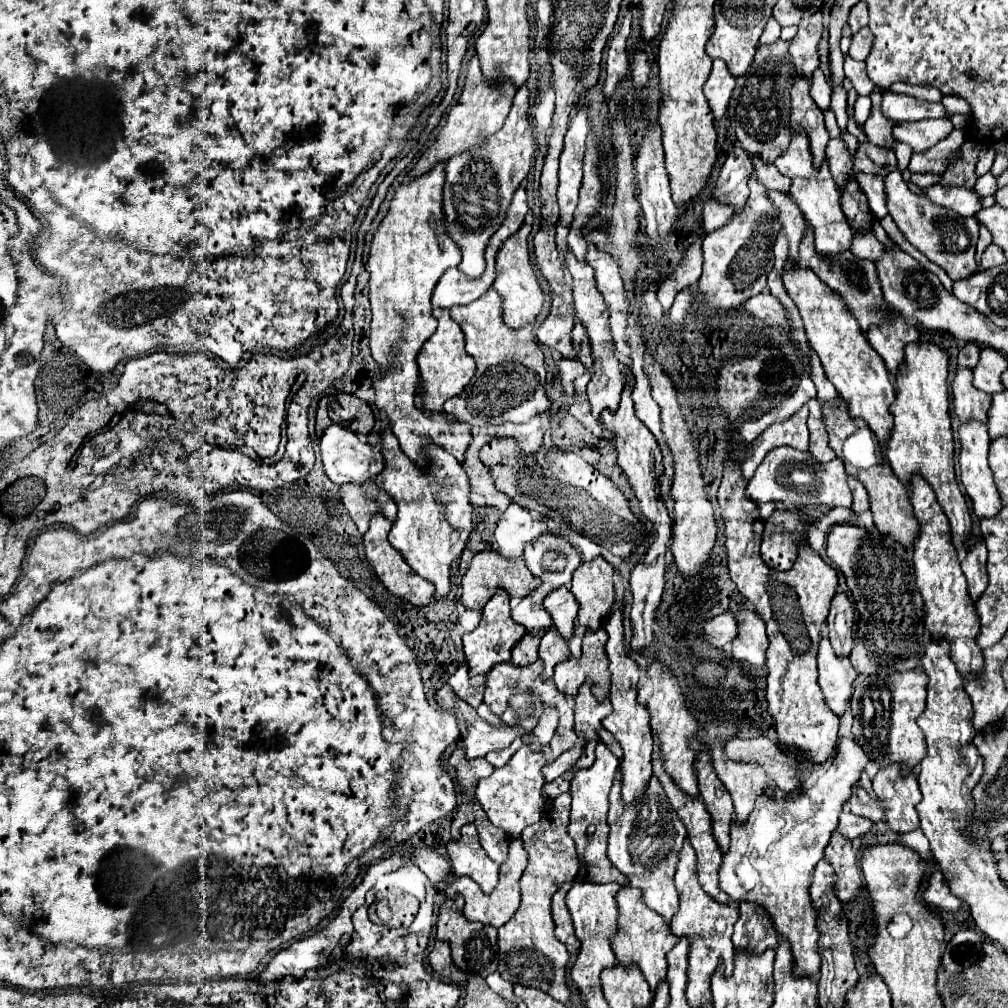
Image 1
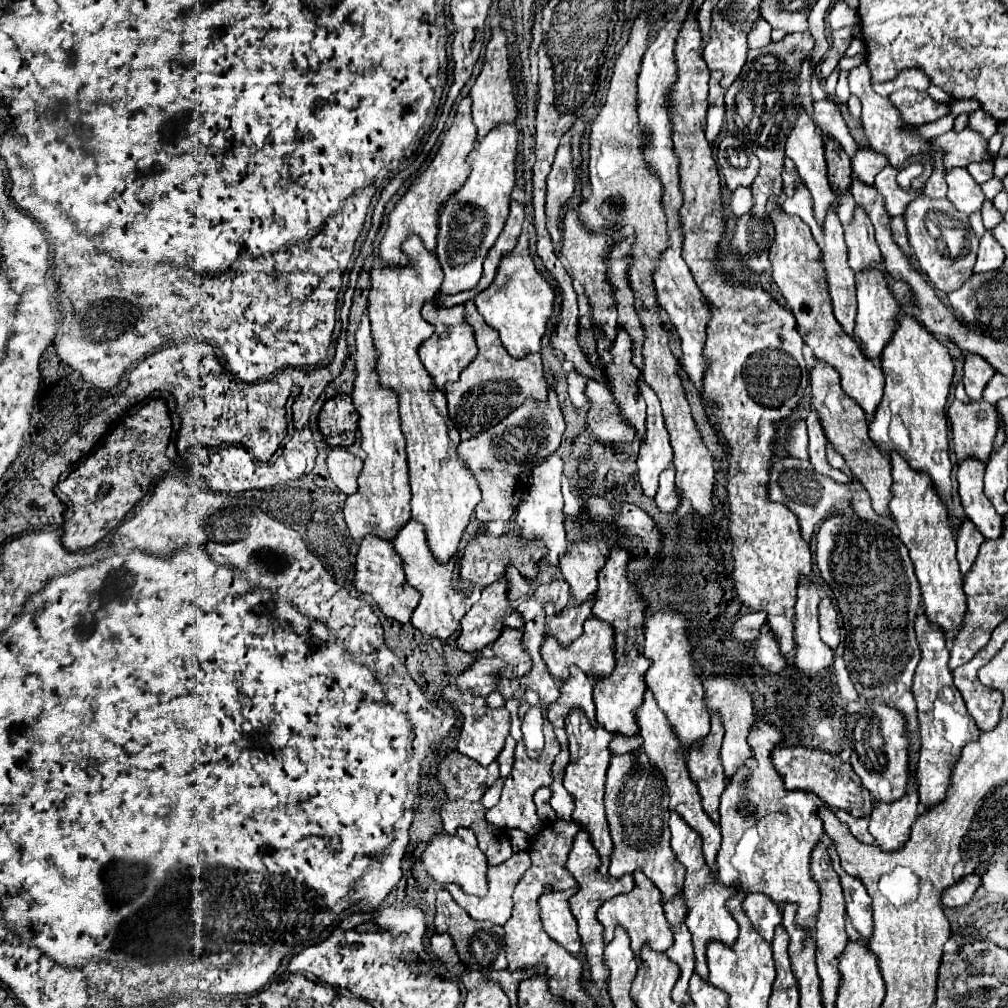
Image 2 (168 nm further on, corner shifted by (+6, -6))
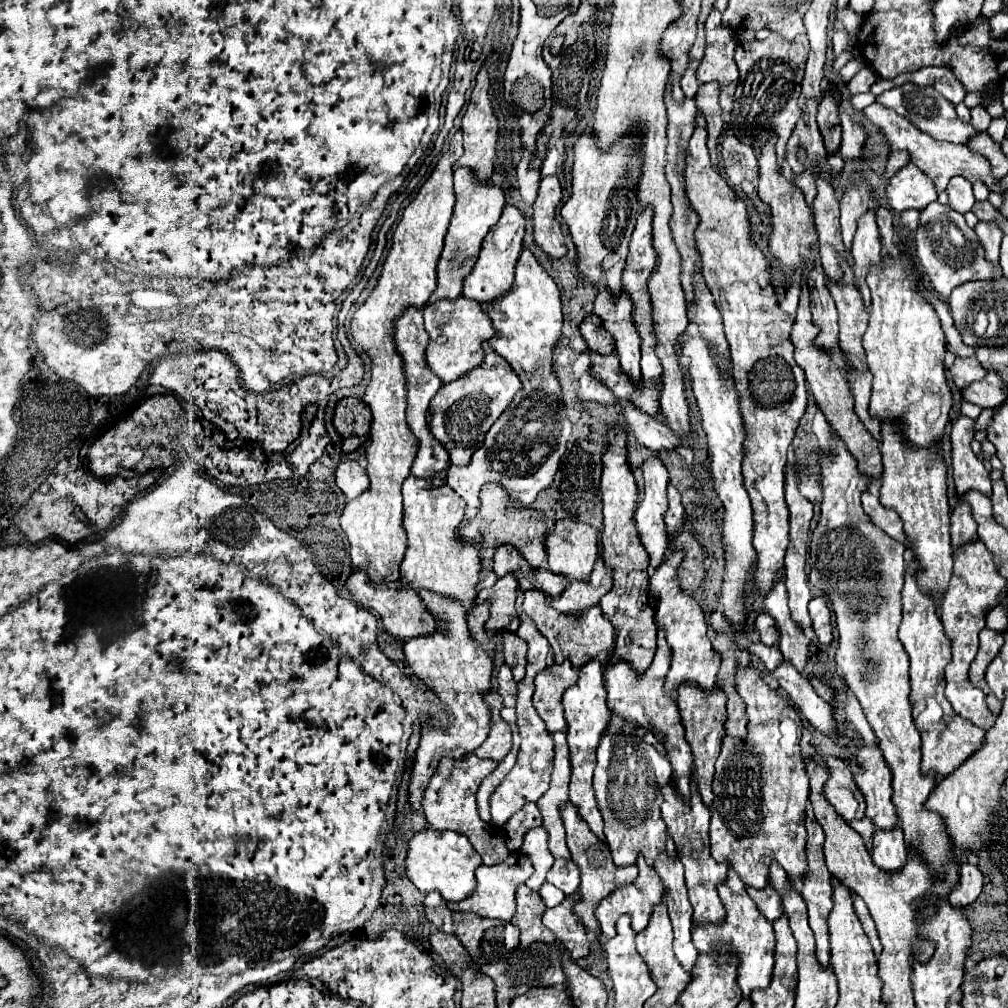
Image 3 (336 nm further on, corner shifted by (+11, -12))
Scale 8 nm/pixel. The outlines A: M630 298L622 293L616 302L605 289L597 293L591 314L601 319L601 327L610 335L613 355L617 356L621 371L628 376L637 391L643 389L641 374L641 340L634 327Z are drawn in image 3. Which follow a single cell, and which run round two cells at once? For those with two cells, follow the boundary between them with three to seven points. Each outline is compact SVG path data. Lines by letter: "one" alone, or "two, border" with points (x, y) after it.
A: one

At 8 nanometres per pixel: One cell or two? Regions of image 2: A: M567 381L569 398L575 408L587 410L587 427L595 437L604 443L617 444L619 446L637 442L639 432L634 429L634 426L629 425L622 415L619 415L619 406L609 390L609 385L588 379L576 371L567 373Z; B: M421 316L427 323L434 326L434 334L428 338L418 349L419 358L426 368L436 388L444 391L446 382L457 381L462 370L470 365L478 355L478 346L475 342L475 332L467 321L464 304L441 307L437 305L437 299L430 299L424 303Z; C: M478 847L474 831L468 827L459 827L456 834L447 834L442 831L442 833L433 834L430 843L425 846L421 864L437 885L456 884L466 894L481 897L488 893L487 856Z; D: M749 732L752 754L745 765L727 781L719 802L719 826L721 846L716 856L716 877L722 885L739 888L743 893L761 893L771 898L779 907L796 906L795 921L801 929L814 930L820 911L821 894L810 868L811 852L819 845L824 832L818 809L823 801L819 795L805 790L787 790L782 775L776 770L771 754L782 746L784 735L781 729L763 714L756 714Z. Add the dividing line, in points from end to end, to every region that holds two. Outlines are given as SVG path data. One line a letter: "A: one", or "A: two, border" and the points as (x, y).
A: two, border (589, 379), (585, 387), (585, 394), (589, 401), (587, 410)
B: one
C: one
D: one

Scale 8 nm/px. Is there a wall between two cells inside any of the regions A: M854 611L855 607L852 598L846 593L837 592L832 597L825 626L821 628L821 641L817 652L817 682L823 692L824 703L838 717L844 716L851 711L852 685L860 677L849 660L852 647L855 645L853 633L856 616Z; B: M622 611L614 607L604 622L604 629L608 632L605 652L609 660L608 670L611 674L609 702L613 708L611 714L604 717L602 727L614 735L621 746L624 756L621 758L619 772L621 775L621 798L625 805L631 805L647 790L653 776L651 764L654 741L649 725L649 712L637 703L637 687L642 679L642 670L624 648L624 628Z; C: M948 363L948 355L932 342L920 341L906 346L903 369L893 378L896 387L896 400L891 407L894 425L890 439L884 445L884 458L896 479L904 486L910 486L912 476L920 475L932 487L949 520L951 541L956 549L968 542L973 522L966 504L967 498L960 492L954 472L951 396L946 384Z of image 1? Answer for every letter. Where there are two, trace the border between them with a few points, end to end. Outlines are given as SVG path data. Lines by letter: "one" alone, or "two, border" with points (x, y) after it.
A: two, border (825, 625), (833, 651), (837, 655), (848, 657)
B: one
C: one

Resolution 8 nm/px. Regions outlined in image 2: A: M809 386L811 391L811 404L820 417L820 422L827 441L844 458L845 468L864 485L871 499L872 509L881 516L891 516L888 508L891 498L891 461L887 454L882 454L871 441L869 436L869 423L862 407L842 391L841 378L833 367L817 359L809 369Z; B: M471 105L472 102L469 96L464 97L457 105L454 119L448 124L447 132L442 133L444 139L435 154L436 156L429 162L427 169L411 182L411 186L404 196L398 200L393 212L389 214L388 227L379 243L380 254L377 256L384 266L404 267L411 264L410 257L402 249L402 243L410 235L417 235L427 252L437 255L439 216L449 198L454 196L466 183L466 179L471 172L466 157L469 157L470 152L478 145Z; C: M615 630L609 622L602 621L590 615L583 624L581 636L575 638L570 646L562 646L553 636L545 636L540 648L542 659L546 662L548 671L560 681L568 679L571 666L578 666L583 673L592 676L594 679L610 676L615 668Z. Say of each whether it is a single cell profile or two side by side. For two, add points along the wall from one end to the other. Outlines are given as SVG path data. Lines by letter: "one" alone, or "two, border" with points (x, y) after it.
A: one
B: one
C: one

